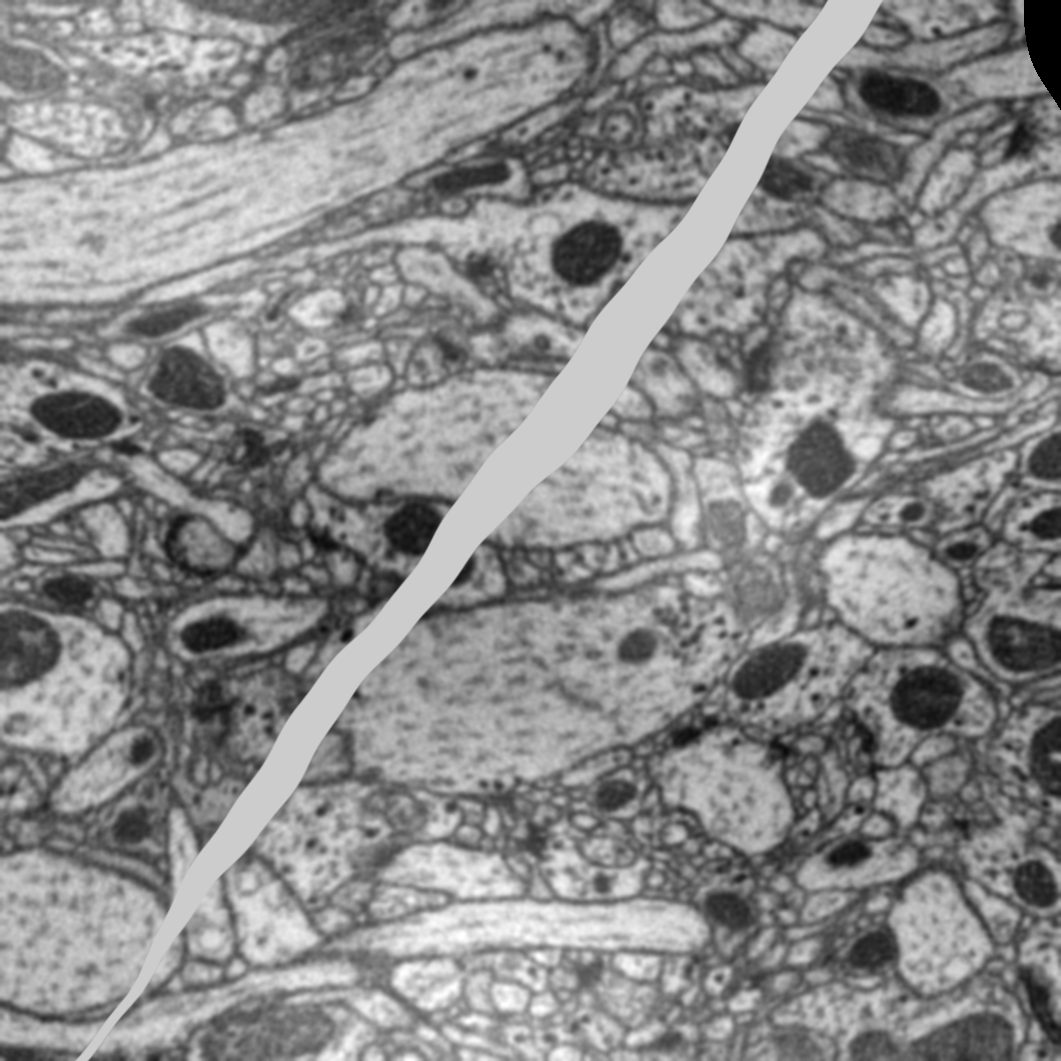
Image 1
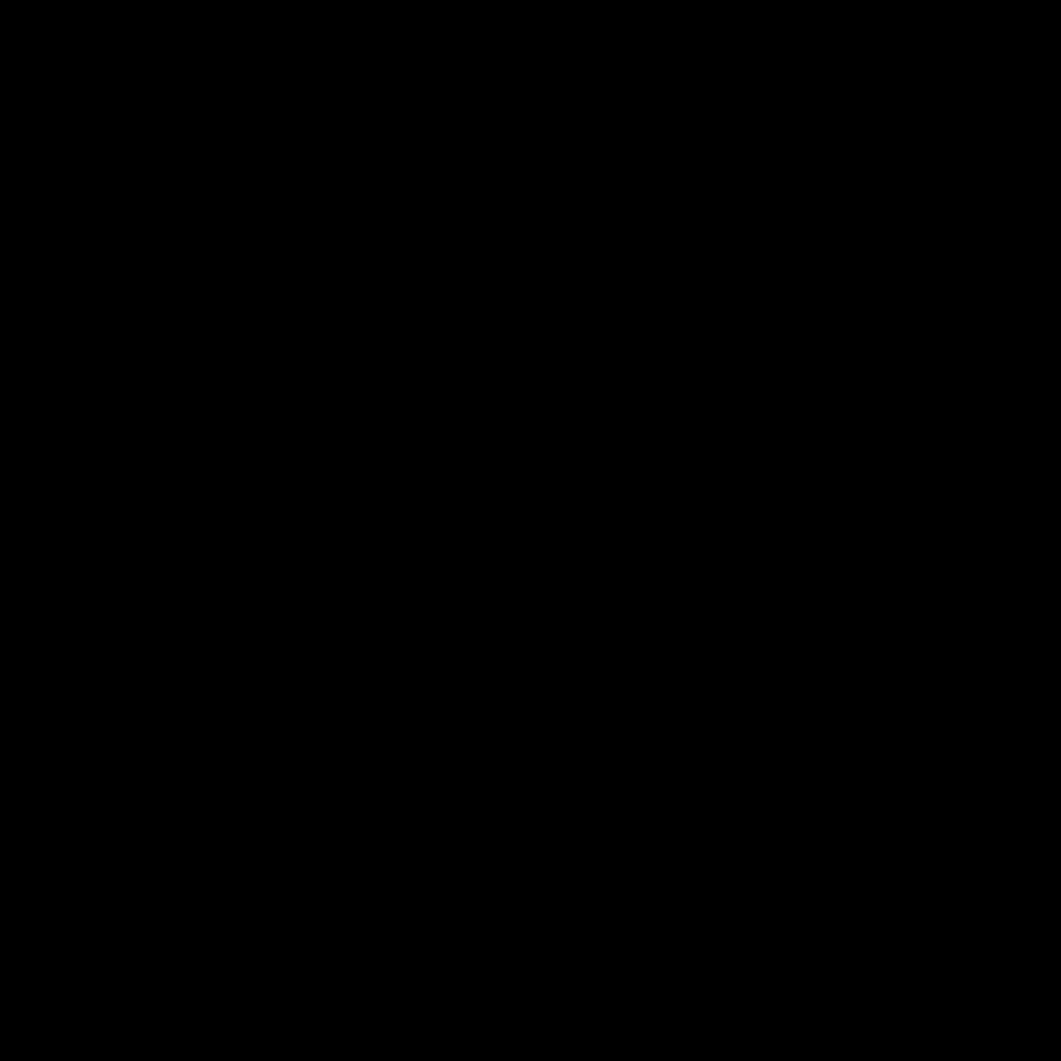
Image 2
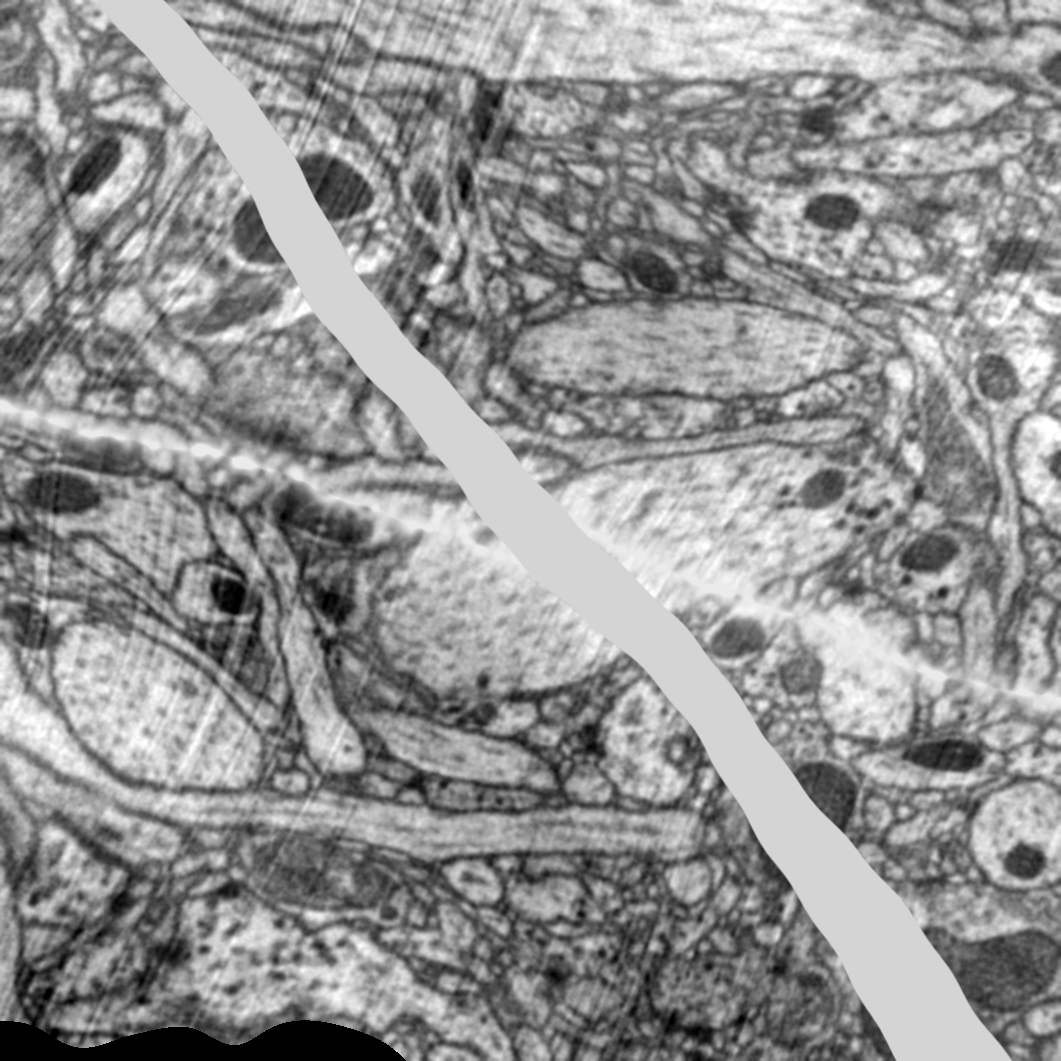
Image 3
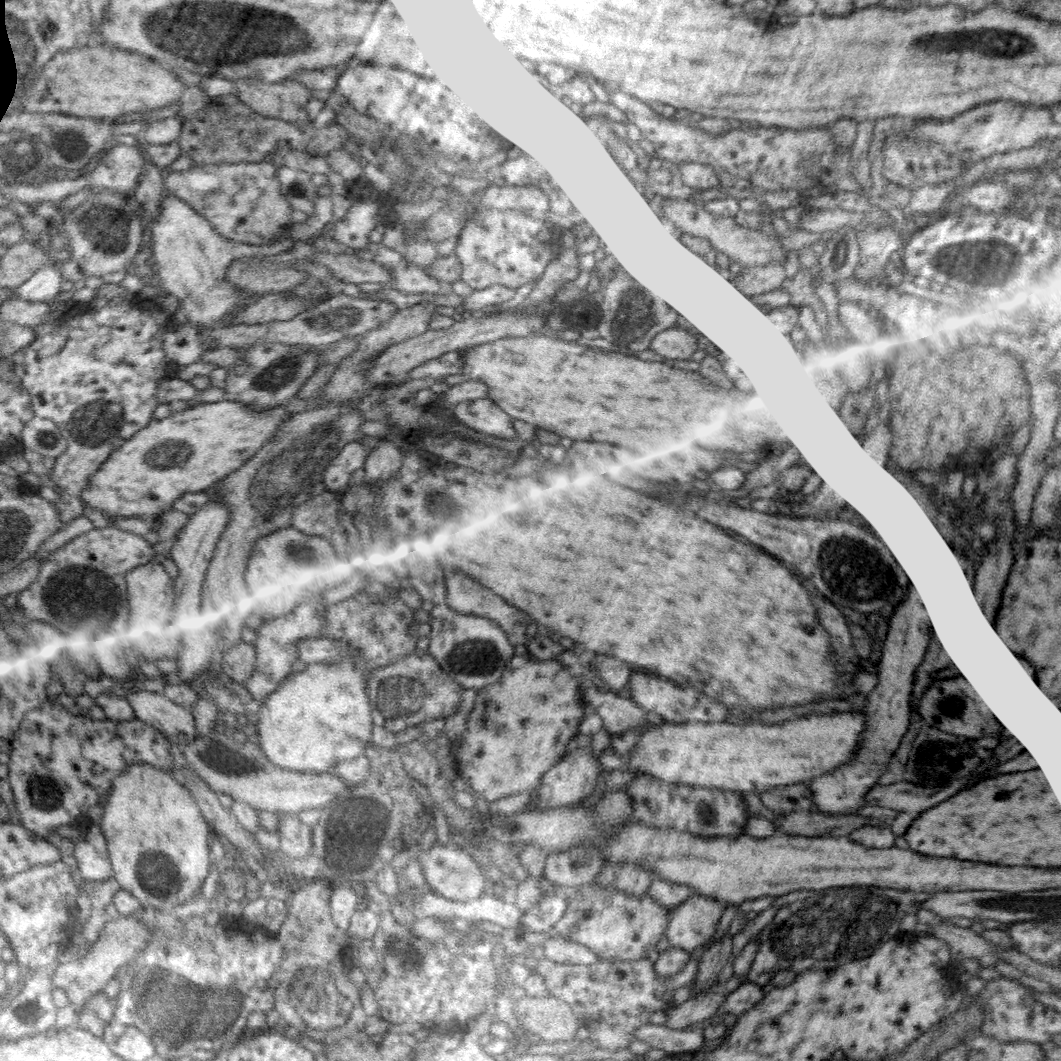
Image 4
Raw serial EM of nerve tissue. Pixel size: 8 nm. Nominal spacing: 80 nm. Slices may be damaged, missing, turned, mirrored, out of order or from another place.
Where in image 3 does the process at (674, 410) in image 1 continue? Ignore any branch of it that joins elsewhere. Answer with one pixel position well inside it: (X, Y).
(873, 267)

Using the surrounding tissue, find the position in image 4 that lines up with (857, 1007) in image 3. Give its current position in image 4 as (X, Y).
(256, 991)

